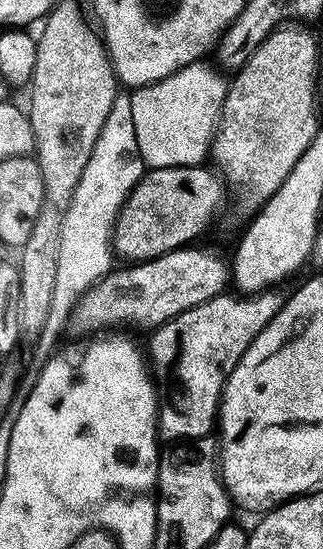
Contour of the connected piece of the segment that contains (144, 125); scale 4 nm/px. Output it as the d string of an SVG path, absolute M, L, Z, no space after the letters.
M199 60L192 62L171 76L155 84L136 87L130 93L135 137L146 167L197 166L208 157L228 81L205 64Z

